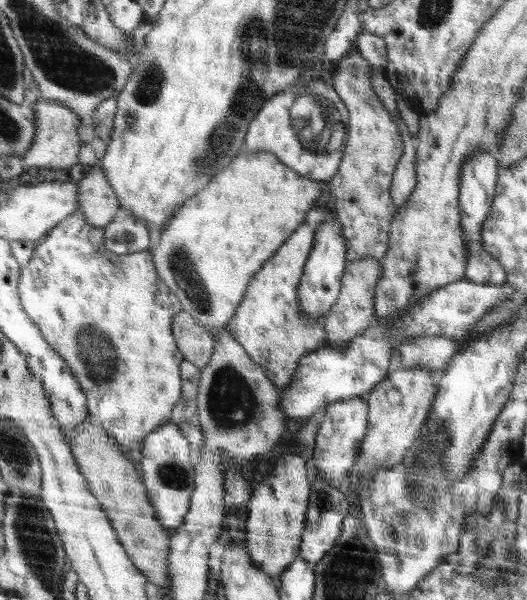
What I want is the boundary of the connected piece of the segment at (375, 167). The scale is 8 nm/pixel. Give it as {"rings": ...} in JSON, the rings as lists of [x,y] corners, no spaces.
{"rings":[[[353,49],[340,58],[338,72],[332,81],[334,90],[349,113],[344,157],[338,172],[328,180],[331,194],[335,198],[336,217],[342,223],[343,234],[350,244],[347,248],[349,261],[362,258],[381,261],[390,248],[392,218],[398,212],[390,188],[395,169],[403,157],[402,135],[392,114],[372,92],[370,76],[371,64],[358,50]]]}

